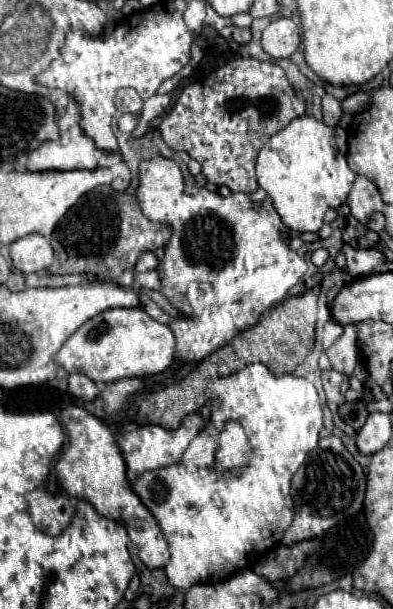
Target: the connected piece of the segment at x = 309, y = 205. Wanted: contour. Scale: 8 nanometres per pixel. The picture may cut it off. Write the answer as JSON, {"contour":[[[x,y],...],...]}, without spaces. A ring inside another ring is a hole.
{"contour":[[[299,116],[299,118],[295,118],[287,128],[283,128],[281,132],[277,132],[277,134],[261,148],[259,158],[257,158],[257,182],[259,182],[259,186],[261,186],[261,188],[269,194],[269,198],[273,200],[273,206],[275,206],[275,210],[279,212],[283,224],[285,224],[289,230],[295,230],[295,232],[317,232],[317,230],[323,226],[323,216],[325,216],[325,212],[327,212],[329,208],[339,208],[339,206],[347,200],[347,196],[349,196],[349,192],[351,192],[351,186],[353,186],[353,180],[355,180],[355,174],[351,172],[351,168],[347,166],[347,160],[339,154],[339,150],[335,147],[334,129],[330,130],[327,124],[315,120],[313,116]]]}

